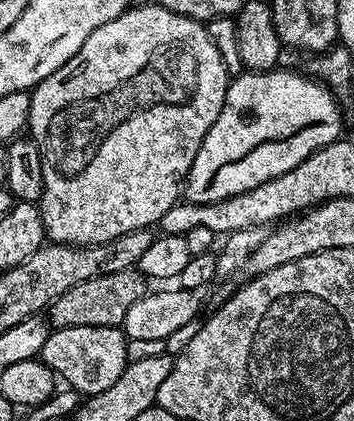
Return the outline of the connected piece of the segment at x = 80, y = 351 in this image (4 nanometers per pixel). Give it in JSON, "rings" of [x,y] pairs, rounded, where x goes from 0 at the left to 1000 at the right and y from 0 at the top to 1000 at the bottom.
{"rings":[[[164,774],[138,791],[107,843],[161,900],[195,907],[226,941],[299,931],[367,857],[367,805],[339,774]]]}

